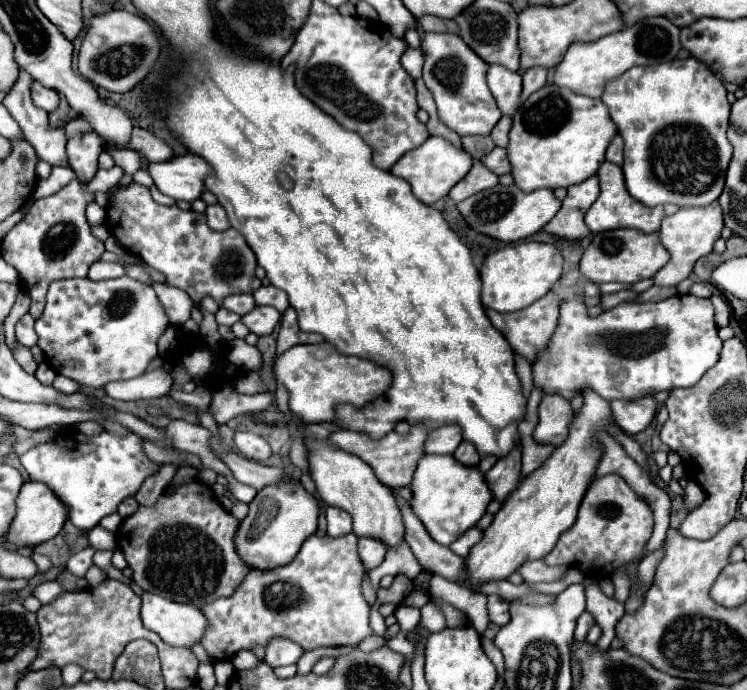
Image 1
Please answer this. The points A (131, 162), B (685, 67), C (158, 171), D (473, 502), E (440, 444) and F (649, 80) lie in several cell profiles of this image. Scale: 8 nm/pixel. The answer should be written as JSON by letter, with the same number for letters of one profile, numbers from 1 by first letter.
{"A":1,"B":2,"C":3,"D":4,"E":5,"F":2}

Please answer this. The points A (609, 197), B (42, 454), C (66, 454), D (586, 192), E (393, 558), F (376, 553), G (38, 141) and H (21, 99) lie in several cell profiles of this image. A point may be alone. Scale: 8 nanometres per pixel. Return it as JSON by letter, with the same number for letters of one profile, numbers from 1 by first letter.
{"A":1,"B":2,"C":2,"D":3,"E":4,"F":5,"G":6,"H":6}

